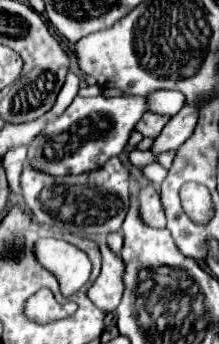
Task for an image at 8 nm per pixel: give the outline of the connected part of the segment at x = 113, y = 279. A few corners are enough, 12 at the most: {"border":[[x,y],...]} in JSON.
{"border":[[99,240],[103,266],[89,300],[113,312],[123,294],[125,264]]}

